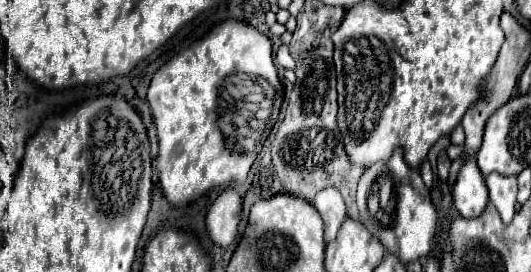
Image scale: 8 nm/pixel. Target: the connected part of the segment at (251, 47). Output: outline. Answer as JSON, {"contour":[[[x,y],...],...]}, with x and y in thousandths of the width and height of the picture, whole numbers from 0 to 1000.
{"contour":[[[444,70],[418,77],[388,136],[380,136],[377,151],[369,151],[354,180],[339,188],[331,210],[324,210],[313,239],[305,239],[294,261],[294,276],[290,276],[290,290],[282,305],[279,379],[282,379],[286,423],[290,423],[290,452],[294,452],[294,482],[298,482],[298,592],[294,592],[294,621],[298,621],[301,688],[305,688],[309,724],[324,754],[354,754],[358,739],[388,717],[403,688],[414,688],[414,680],[426,680],[426,673],[437,673],[437,665],[441,673],[460,673],[467,658],[467,629],[471,629],[482,570],[490,563],[497,518],[505,511],[505,496],[508,496],[508,482],[512,482],[512,467],[516,467],[516,452],[524,438],[527,386],[531,386],[531,342],[535,335],[531,335],[524,268],[520,268],[520,246],[516,246],[516,224],[512,224],[512,151],[497,121],[490,121],[482,99],[475,99],[467,85],[456,85],[456,77],[444,77]]]}

